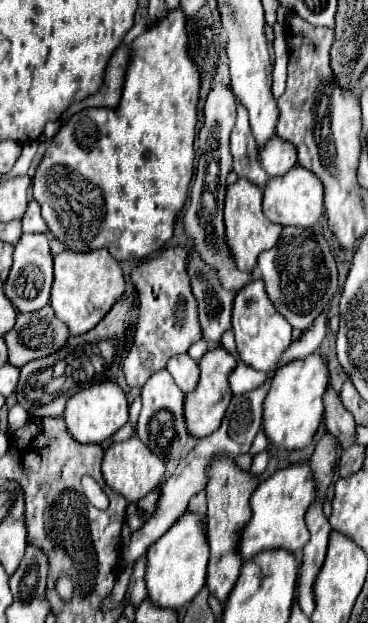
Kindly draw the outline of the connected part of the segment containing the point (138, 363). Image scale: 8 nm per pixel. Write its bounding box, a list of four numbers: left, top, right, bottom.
[124,247,202,389]

